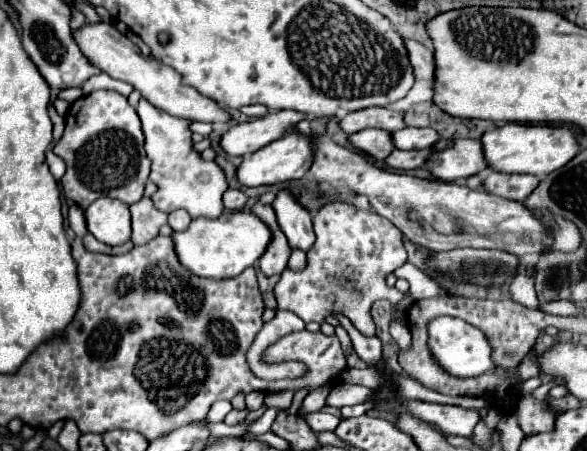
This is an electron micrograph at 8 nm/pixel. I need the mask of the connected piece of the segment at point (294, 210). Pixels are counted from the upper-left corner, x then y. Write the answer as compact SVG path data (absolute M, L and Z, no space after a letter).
M281 190L277 194L273 202L273 210L277 214L279 228L289 240L289 246L307 252L315 242L311 214L305 208L301 208L287 190Z

